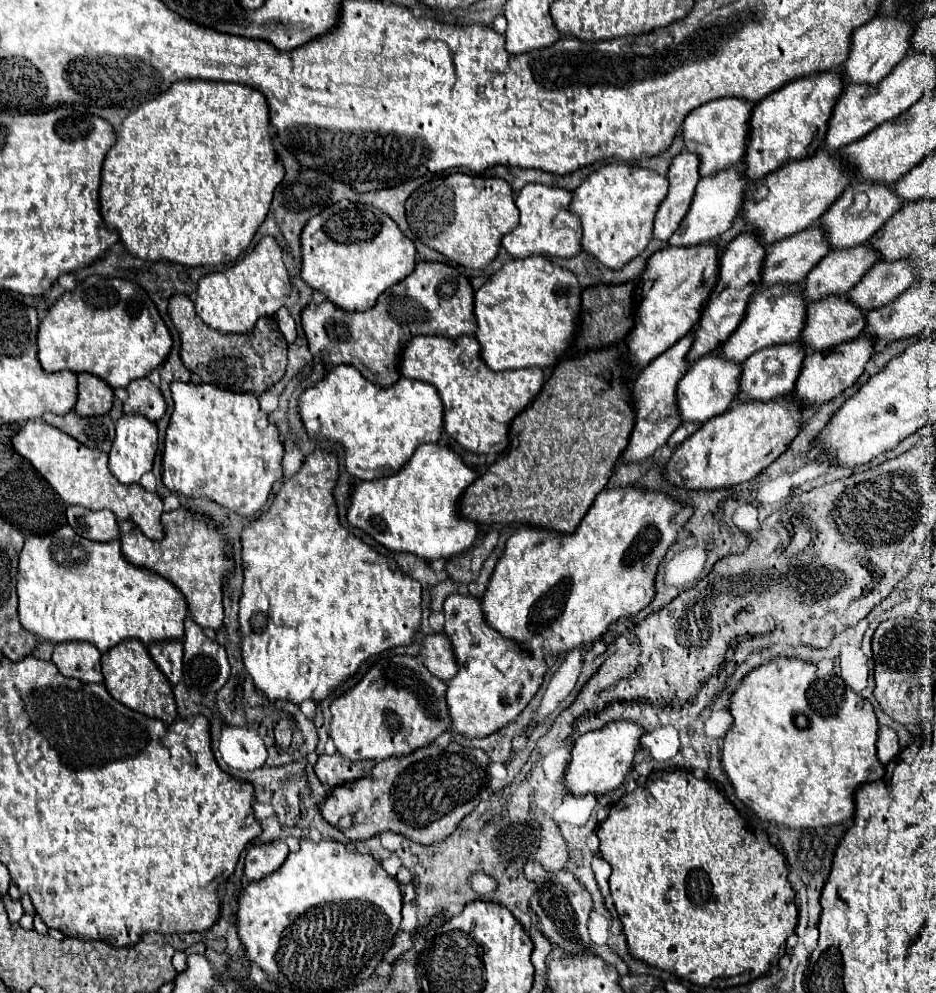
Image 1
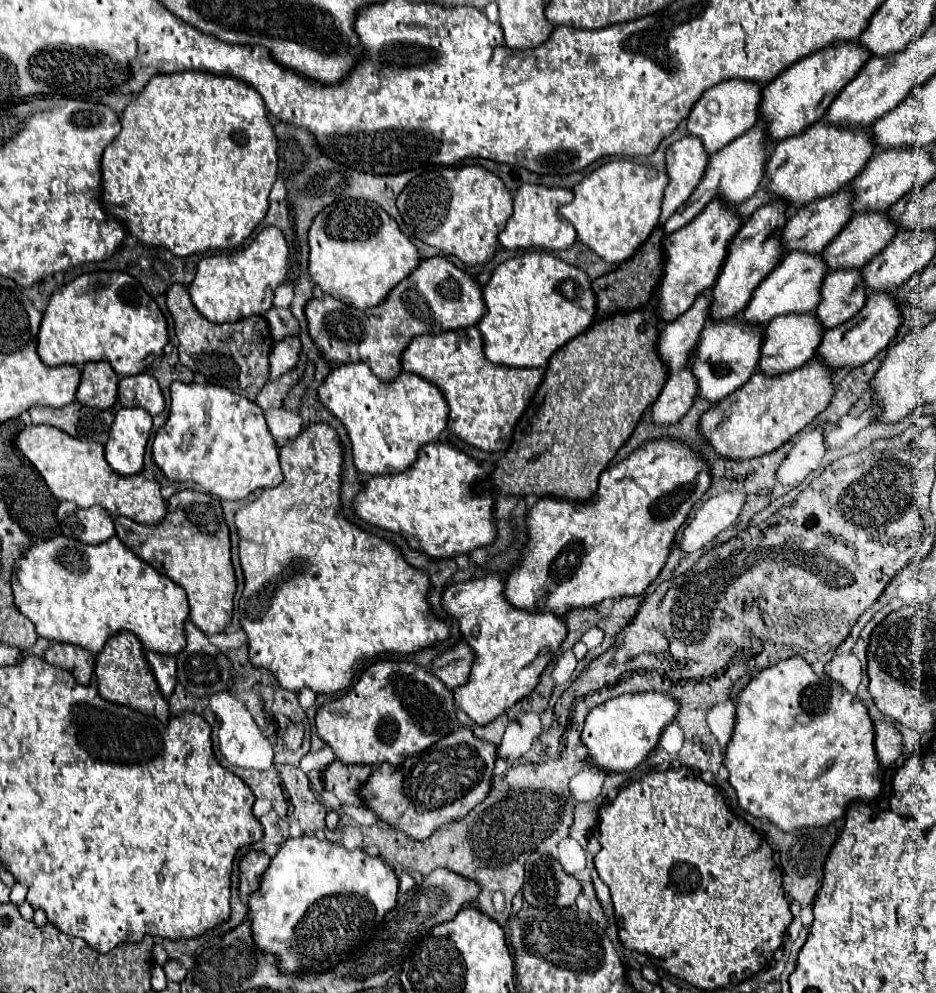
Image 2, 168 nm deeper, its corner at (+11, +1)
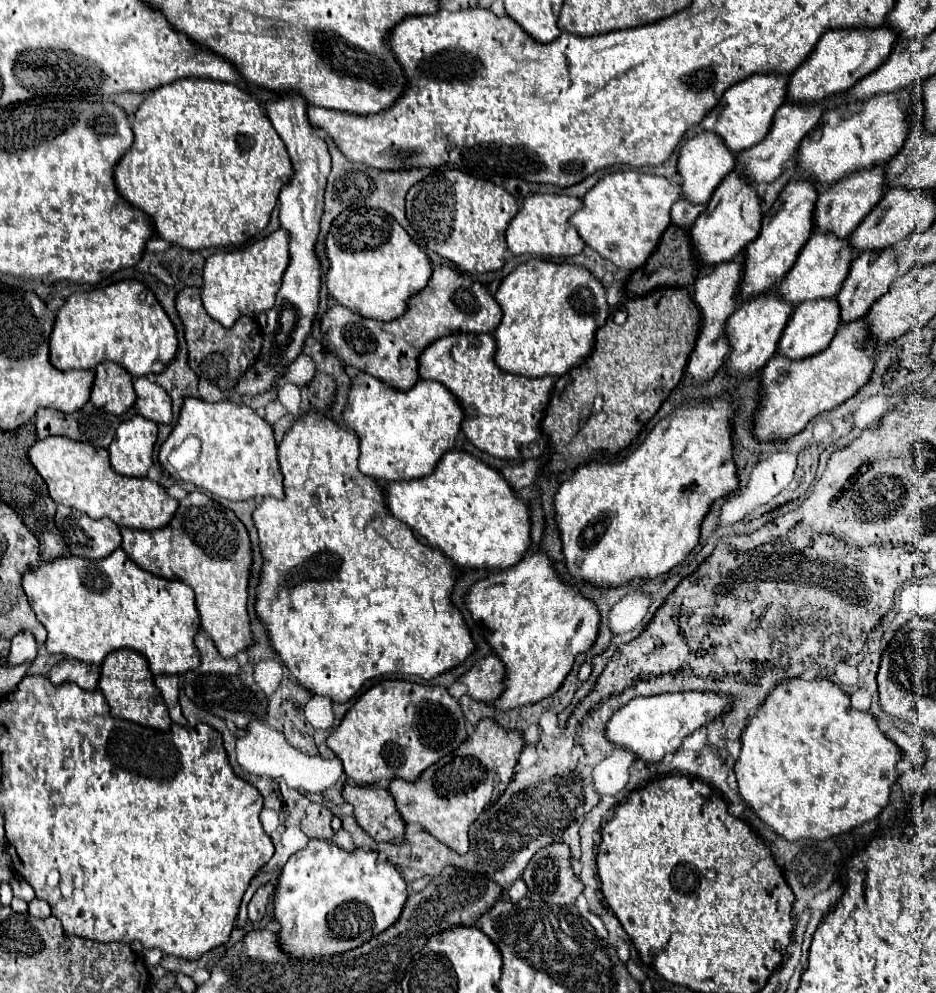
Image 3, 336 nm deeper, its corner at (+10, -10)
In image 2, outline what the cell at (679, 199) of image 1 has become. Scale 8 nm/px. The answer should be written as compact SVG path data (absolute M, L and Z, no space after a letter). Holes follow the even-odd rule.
M687 135L675 141L667 149L669 185L663 197L661 225L669 219L669 215L673 215L681 205L685 205L689 195L701 183L707 165L709 165L709 153L705 151L699 137Z

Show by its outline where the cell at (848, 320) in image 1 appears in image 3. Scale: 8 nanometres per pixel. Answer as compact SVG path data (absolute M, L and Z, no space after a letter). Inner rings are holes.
M870 252L870 256L858 256L850 266L850 272L842 284L842 290L836 296L836 302L840 306L840 322L850 324L866 316L870 306L882 294L888 292L888 286L896 278L896 274L898 274L898 264L894 264L894 252Z

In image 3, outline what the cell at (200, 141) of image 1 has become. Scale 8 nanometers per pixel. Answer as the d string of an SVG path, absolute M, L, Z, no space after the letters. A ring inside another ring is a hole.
M198 78L176 80L172 84L158 86L156 90L146 94L144 102L140 104L138 112L134 114L132 130L134 130L134 144L126 150L126 154L116 164L114 182L116 182L118 194L130 206L142 210L150 218L150 222L154 226L154 234L158 238L162 238L162 240L166 240L174 246L180 246L184 250L202 250L202 248L218 248L218 246L226 248L226 246L240 246L240 244L252 240L254 236L258 236L266 228L266 224L270 220L270 214L276 206L280 186L290 176L290 158L288 158L286 146L282 144L280 136L274 132L268 116L262 112L260 104L256 102L256 98L252 94L248 94L246 90L242 90L242 88L238 88L230 82L214 82L214 80L198 80Z

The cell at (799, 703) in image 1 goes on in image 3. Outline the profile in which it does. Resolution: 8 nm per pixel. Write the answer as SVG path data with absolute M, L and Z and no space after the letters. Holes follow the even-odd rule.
M786 678L778 682L750 718L740 742L742 750L734 764L740 796L766 826L790 842L800 838L826 840L878 818L890 800L890 786L898 778L898 746L886 740L870 714L854 710L848 694L824 678Z

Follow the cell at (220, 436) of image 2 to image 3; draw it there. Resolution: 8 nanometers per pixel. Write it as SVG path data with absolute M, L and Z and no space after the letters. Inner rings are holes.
M184 398L178 424L160 446L158 460L172 478L192 482L220 498L240 502L258 496L284 496L276 452L272 426L252 408L232 400L206 402L202 398Z

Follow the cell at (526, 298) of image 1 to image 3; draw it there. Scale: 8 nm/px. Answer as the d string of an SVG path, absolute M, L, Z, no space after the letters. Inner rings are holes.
M540 258L516 266L494 296L502 308L502 320L494 330L498 368L528 378L566 374L590 354L594 332L608 318L604 294L602 284L582 266L554 264Z

